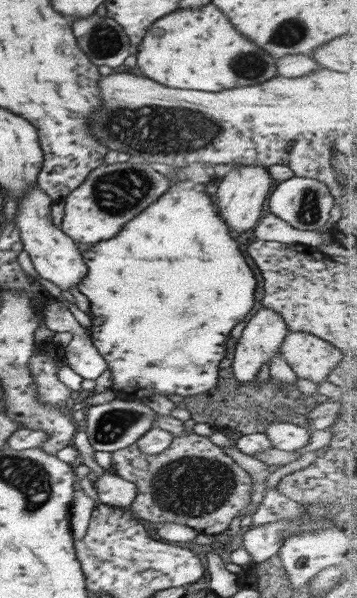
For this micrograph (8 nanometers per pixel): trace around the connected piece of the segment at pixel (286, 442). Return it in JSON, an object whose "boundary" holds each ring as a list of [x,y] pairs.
{"boundary":[[[269,422],[263,432],[271,441],[271,446],[282,451],[303,448],[309,442],[309,432],[288,422]]]}

